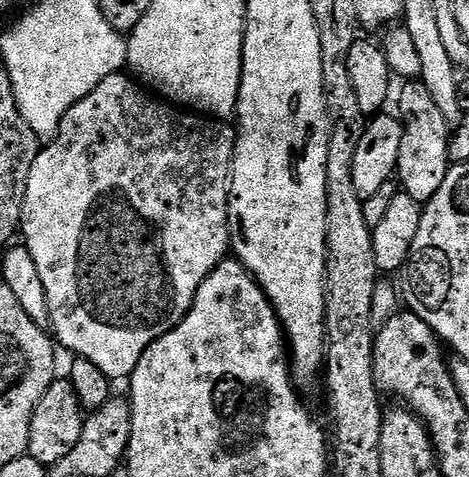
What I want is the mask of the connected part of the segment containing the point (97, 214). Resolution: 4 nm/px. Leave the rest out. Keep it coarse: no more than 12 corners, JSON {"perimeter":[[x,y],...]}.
{"perimeter":[[124,72],[63,115],[19,226],[110,379],[231,249],[237,130]]}

